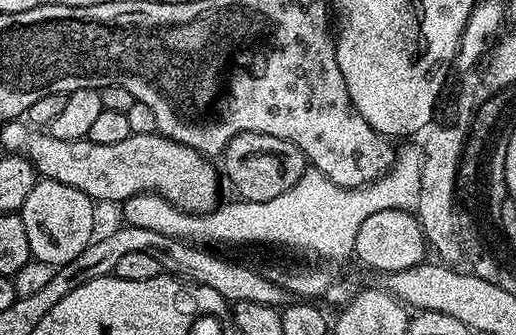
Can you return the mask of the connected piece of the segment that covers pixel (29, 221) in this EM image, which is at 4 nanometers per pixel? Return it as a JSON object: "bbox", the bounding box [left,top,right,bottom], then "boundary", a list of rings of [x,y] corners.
{"bbox":[20,178,95,268],"boundary":[[[51,178],[38,181],[32,192],[28,192],[28,200],[24,200],[20,211],[24,232],[28,232],[31,259],[55,268],[68,264],[68,260],[76,260],[95,237],[94,206],[95,199],[80,188],[72,188],[72,184],[60,184]]]}

